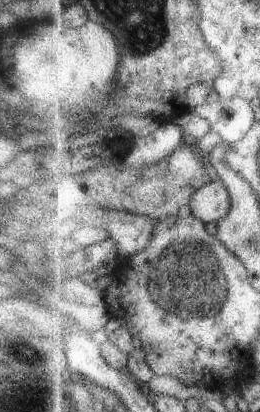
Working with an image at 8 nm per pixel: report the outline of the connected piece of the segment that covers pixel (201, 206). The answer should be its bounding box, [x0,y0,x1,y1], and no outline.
[191,179,232,223]

